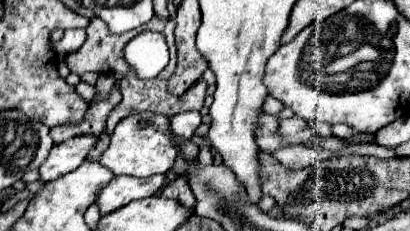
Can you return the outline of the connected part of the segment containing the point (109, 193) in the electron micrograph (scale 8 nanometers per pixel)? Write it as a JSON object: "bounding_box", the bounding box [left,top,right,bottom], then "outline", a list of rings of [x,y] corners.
{"bounding_box":[96,175,164,215],"outline":[[[152,175],[146,179],[138,177],[114,177],[96,197],[100,215],[108,215],[130,201],[152,197],[164,185],[164,175]]]}

